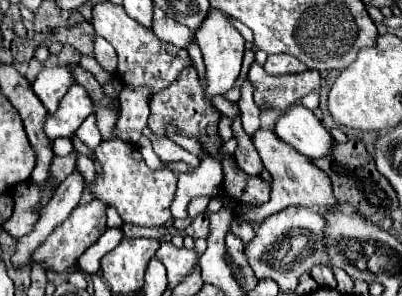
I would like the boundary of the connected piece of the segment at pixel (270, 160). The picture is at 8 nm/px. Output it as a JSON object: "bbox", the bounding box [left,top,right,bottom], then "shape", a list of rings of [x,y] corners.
{"bbox":[243,129,339,223],"shape":[[[259,129],[253,133],[253,145],[261,155],[261,161],[265,165],[265,169],[271,173],[271,177],[275,177],[275,183],[271,187],[271,199],[265,205],[259,205],[257,209],[253,209],[251,213],[243,215],[249,223],[257,223],[263,221],[291,205],[307,205],[307,207],[315,207],[315,209],[323,209],[323,211],[333,211],[339,207],[337,197],[333,195],[331,189],[331,181],[329,177],[317,169],[315,165],[311,165],[311,161],[307,157],[303,157],[301,153],[297,153],[291,145],[283,143],[271,129]]]}

